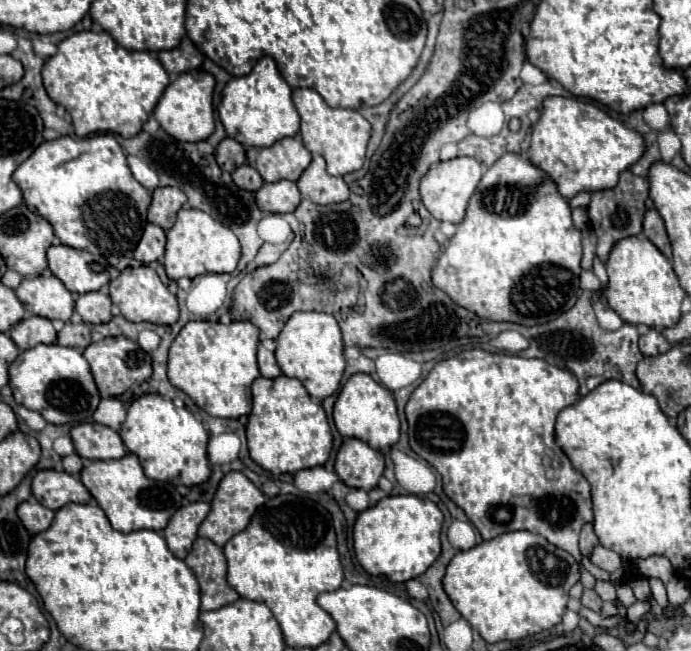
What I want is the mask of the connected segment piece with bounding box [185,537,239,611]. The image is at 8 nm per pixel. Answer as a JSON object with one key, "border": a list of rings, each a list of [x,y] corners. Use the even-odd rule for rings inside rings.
{"border":[[[197,537],[185,563],[195,573],[201,587],[201,611],[219,609],[239,599],[237,591],[227,585],[227,561],[223,549],[213,541]]]}

